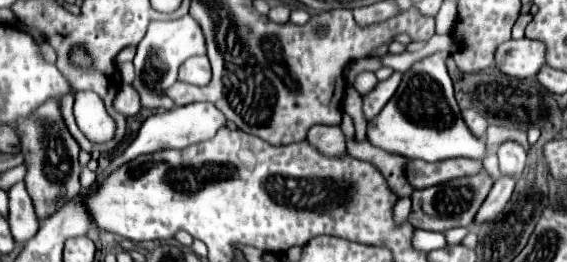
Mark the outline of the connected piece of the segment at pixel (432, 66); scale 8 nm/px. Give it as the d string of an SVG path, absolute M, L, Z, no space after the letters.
M437 51L417 61L407 73L393 99L383 107L381 115L367 125L367 139L385 149L387 153L399 153L409 159L443 161L455 157L469 157L483 161L487 157L487 145L477 139L465 125L459 105L453 97L453 83L445 65L447 53Z

